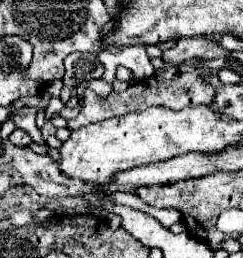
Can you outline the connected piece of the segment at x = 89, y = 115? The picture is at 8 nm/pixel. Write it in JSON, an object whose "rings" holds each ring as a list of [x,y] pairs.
{"rings":[[[182,63],[176,65],[178,67],[178,77],[148,77],[134,85],[130,85],[126,91],[120,91],[120,93],[110,93],[108,97],[98,97],[92,89],[86,89],[84,91],[84,107],[80,109],[78,117],[70,119],[68,121],[68,129],[74,131],[76,127],[84,127],[84,125],[90,125],[90,123],[96,123],[96,121],[104,121],[104,119],[110,119],[110,117],[118,117],[118,115],[126,115],[130,111],[144,111],[148,107],[156,107],[156,105],[162,105],[162,107],[168,107],[168,109],[184,109],[188,105],[210,105],[216,97],[216,89],[212,85],[208,85],[204,79],[210,75],[210,71],[204,71],[204,67],[196,67],[196,65],[190,65],[190,63]]]}

